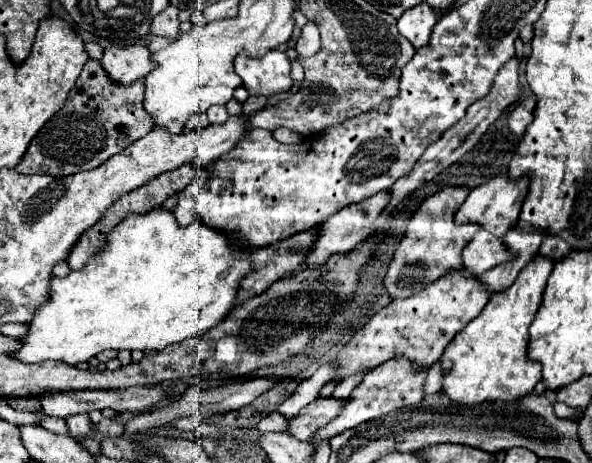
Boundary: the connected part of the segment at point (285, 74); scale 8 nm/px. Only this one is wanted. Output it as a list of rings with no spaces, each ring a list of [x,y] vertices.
[[[271,50],[261,58],[235,58],[235,72],[241,76],[243,86],[251,96],[273,96],[291,92],[291,62],[285,52]]]

